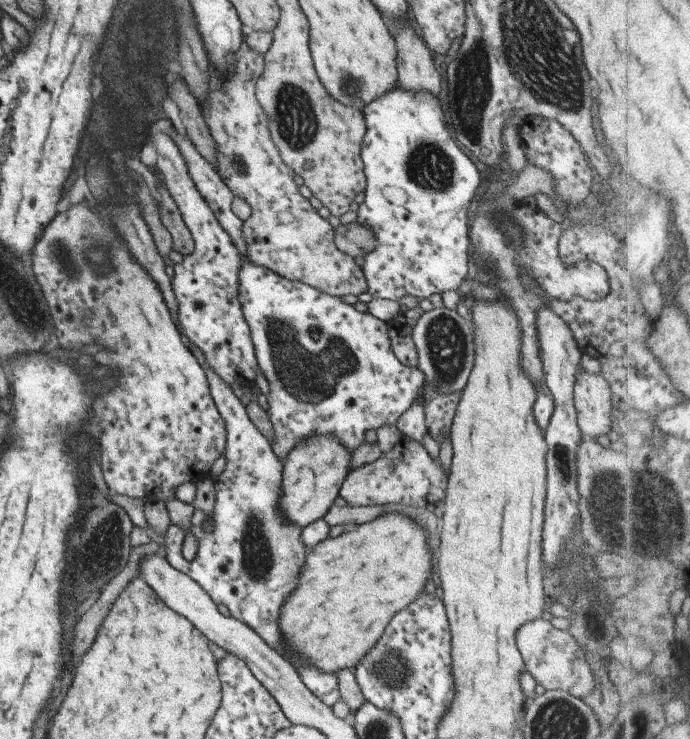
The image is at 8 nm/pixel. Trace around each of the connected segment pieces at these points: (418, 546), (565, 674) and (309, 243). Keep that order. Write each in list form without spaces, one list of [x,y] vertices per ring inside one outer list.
[[[397,511],[323,540],[308,550],[299,587],[282,605],[285,647],[324,673],[354,668],[394,616],[426,592],[432,558],[427,530],[408,513]]]
[[[547,617],[523,624],[518,629],[516,642],[527,672],[546,691],[560,689],[582,698],[594,690],[594,675],[587,663],[585,652],[569,631],[555,628]]]
[[[243,27],[241,47],[236,51],[233,73],[229,77],[219,77],[209,62],[209,91],[203,102],[203,117],[217,148],[217,171],[232,191],[234,197],[244,199],[251,208],[251,215],[243,221],[243,237],[247,244],[247,255],[257,265],[288,280],[302,281],[326,294],[354,299],[369,286],[363,268],[354,259],[342,252],[335,243],[335,229],[328,219],[320,217],[318,210],[310,205],[309,199],[302,196],[294,181],[296,173],[282,158],[272,140],[269,129],[269,116],[260,106],[255,95],[255,86],[264,72],[265,55],[254,52],[247,45],[248,31]]]

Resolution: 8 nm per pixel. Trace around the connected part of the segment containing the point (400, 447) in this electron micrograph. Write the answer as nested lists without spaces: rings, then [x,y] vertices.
[[[402,437],[378,460],[352,469],[341,484],[339,496],[348,506],[402,504],[424,509],[445,499],[448,481],[449,473],[442,468],[438,459],[432,459],[422,443]]]

